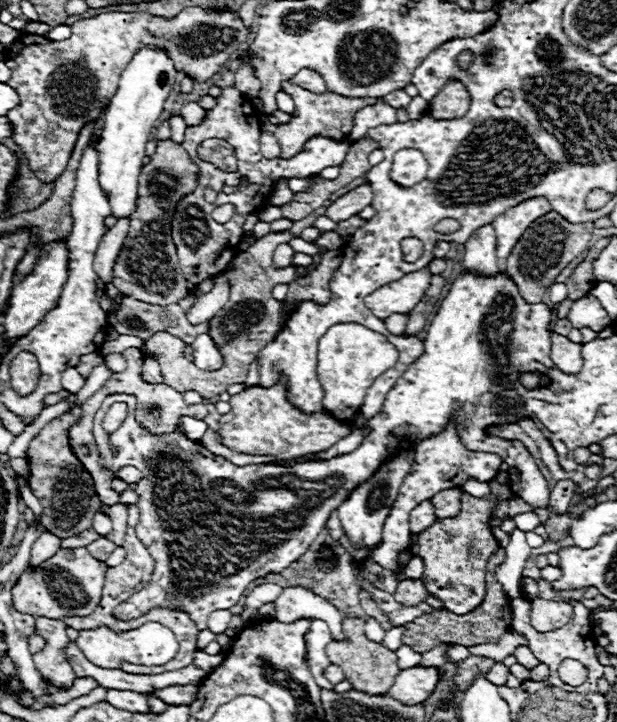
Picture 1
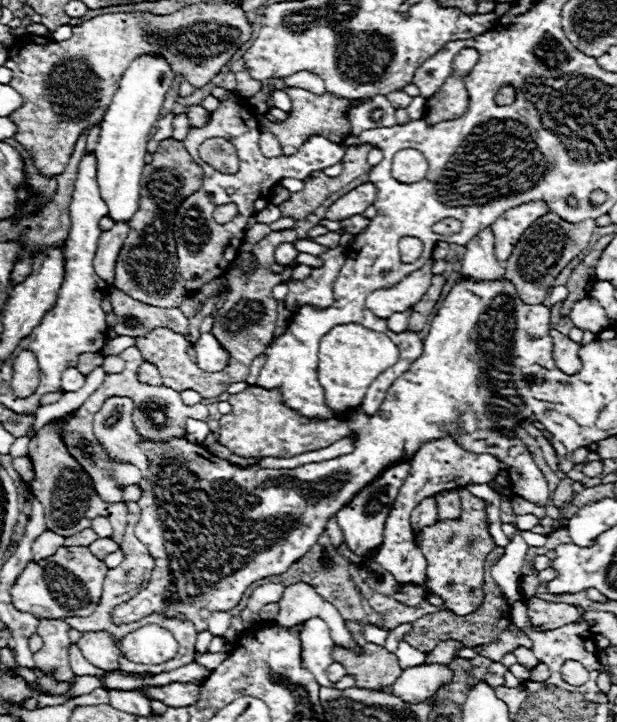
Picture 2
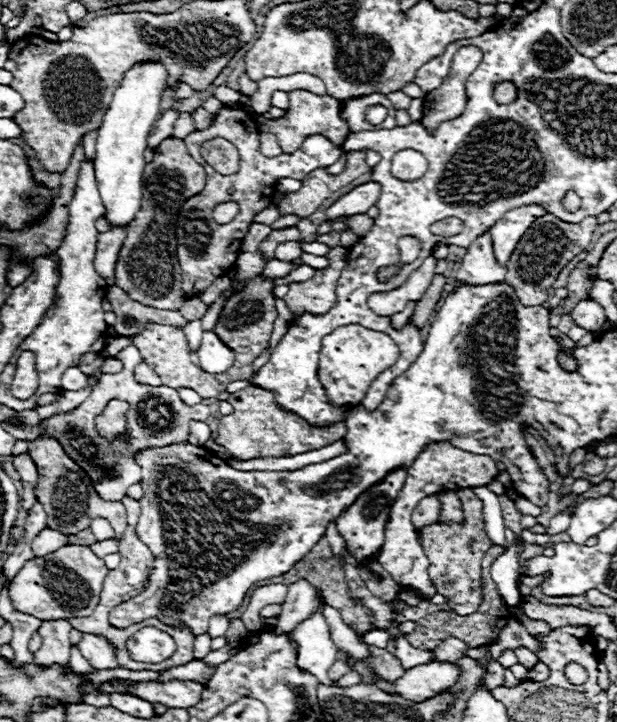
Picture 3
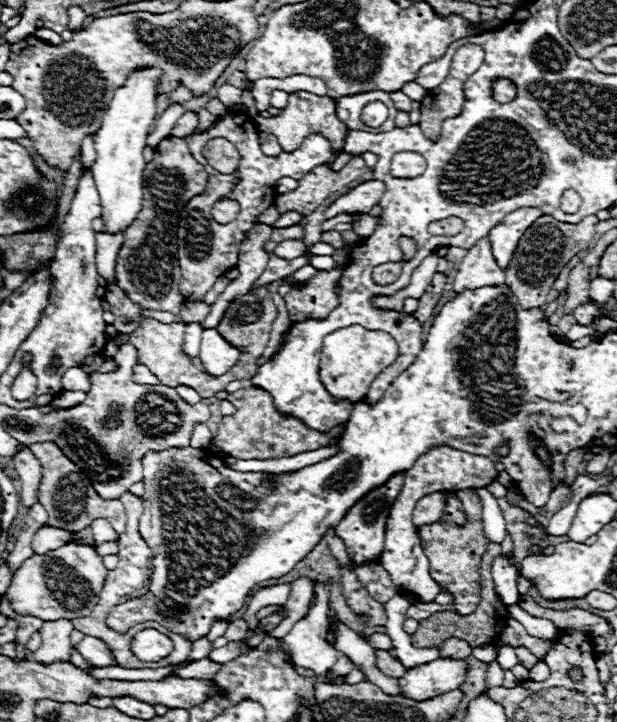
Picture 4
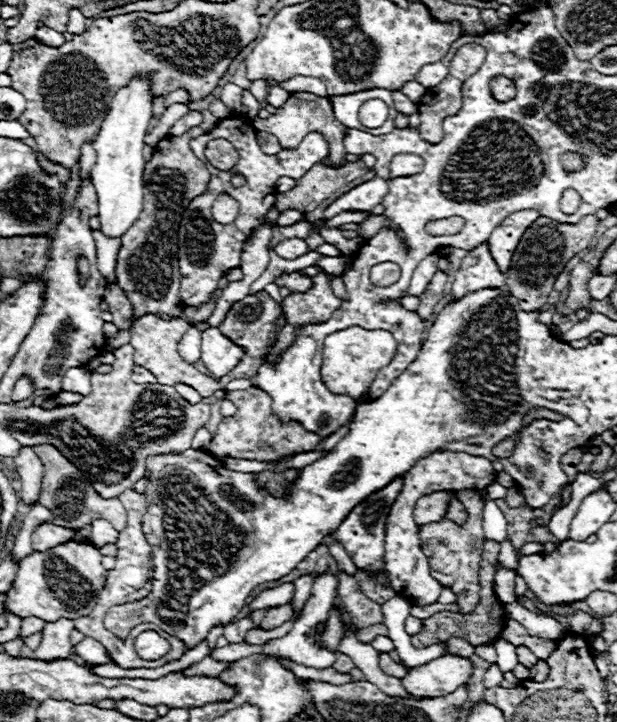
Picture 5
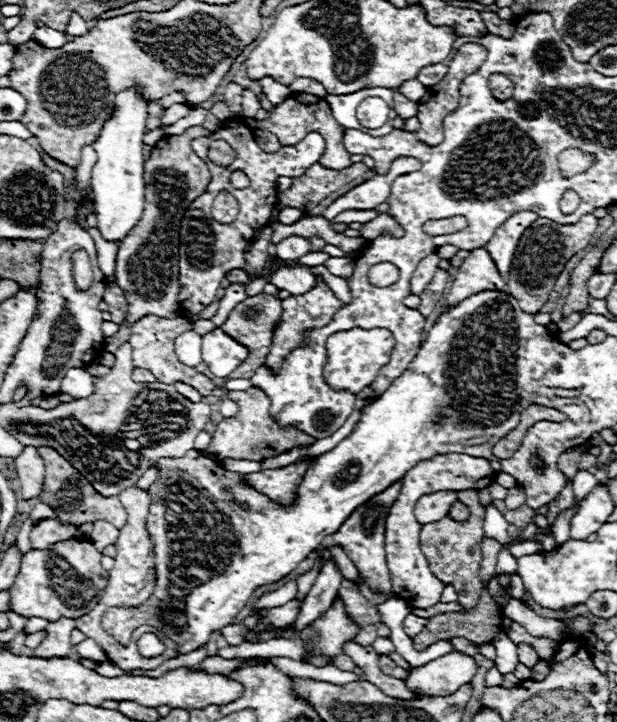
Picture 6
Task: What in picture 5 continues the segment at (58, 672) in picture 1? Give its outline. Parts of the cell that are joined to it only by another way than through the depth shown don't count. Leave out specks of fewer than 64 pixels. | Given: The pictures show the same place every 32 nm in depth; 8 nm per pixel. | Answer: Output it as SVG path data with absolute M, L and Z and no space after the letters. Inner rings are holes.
M60 618L56 622L48 622L42 628L42 644L34 651L23 651L26 646L21 638L16 638L18 656L38 658L38 660L64 660L72 654L70 632L74 630L74 622L68 618Z

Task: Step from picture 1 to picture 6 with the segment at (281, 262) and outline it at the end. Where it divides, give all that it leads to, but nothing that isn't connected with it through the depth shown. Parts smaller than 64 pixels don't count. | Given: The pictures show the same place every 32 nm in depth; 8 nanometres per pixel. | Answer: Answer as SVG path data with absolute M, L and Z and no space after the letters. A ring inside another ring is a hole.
M290 236L276 244L276 256L282 260L298 260L308 252L312 252L312 244L302 236Z

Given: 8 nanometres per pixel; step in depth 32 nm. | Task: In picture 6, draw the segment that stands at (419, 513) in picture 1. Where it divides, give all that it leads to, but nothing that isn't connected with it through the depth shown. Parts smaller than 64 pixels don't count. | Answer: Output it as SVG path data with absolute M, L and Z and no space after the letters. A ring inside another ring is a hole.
M434 492L428 496L422 496L416 504L416 520L420 524L438 522L448 516L452 504L458 500L458 492Z

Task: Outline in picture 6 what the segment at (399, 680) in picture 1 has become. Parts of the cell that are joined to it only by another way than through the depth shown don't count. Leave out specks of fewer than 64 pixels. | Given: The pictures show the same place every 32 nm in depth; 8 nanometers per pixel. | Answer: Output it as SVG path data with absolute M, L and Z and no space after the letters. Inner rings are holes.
M450 652L424 666L414 668L404 680L406 686L420 696L448 696L460 686L468 684L478 670L472 656L462 652Z

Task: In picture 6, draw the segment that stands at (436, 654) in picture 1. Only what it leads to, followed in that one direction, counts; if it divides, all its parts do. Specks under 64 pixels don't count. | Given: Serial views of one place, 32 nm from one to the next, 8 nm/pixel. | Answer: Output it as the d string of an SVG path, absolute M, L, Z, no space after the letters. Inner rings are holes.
M452 638L452 646L453 651L462 652L464 654L468 654L470 656L473 656L475 654L478 654L478 644L474 644L465 638Z

